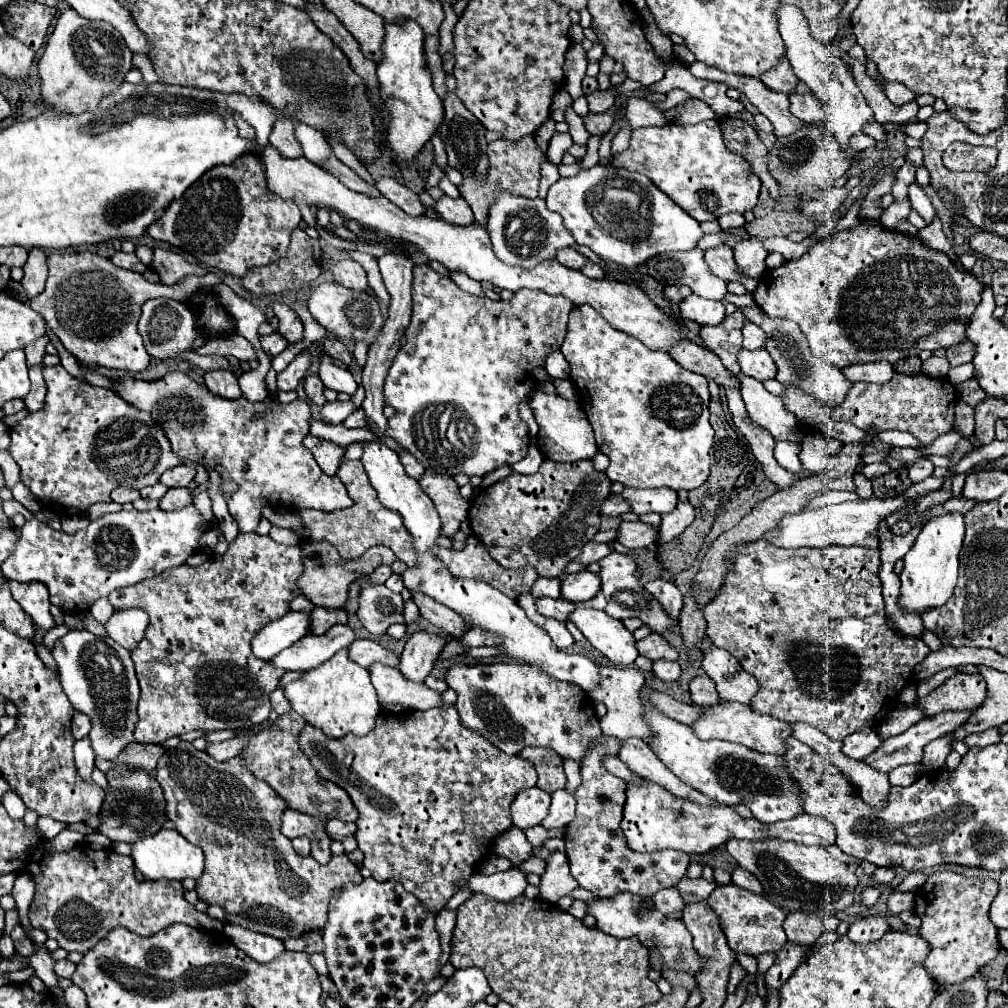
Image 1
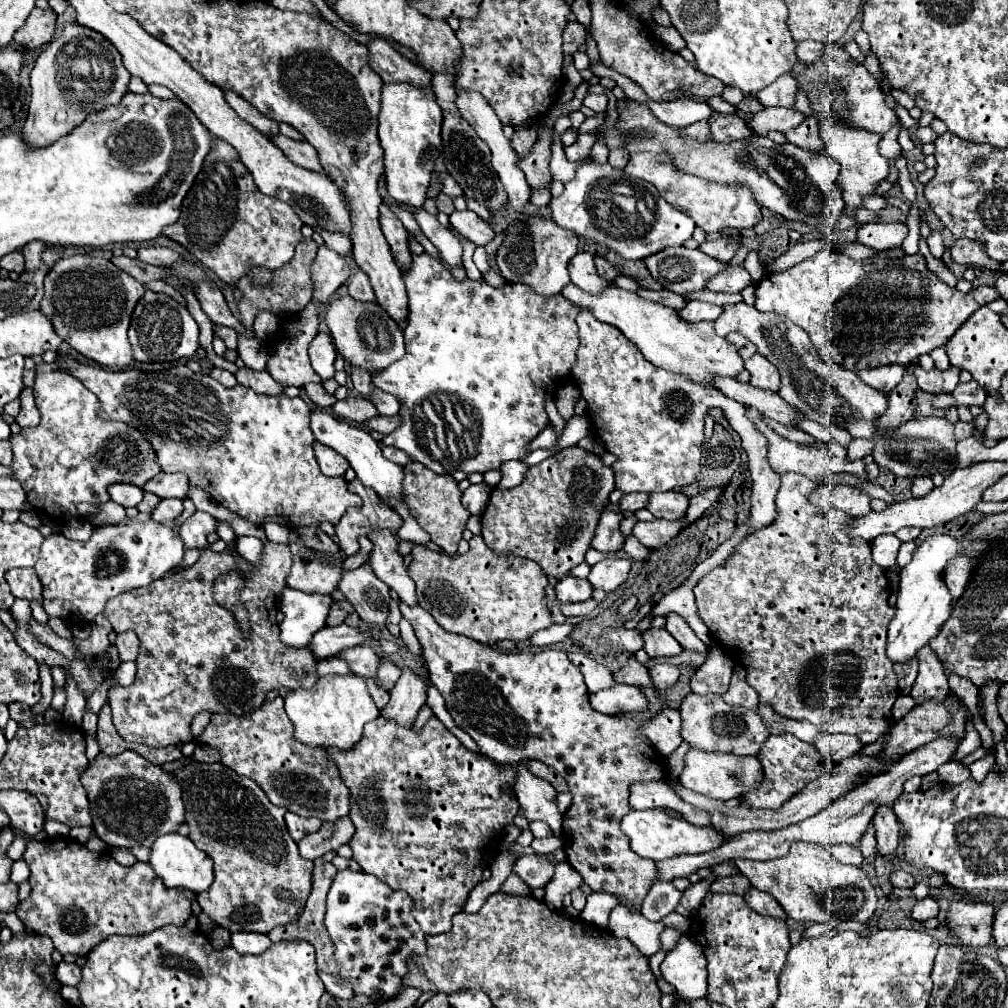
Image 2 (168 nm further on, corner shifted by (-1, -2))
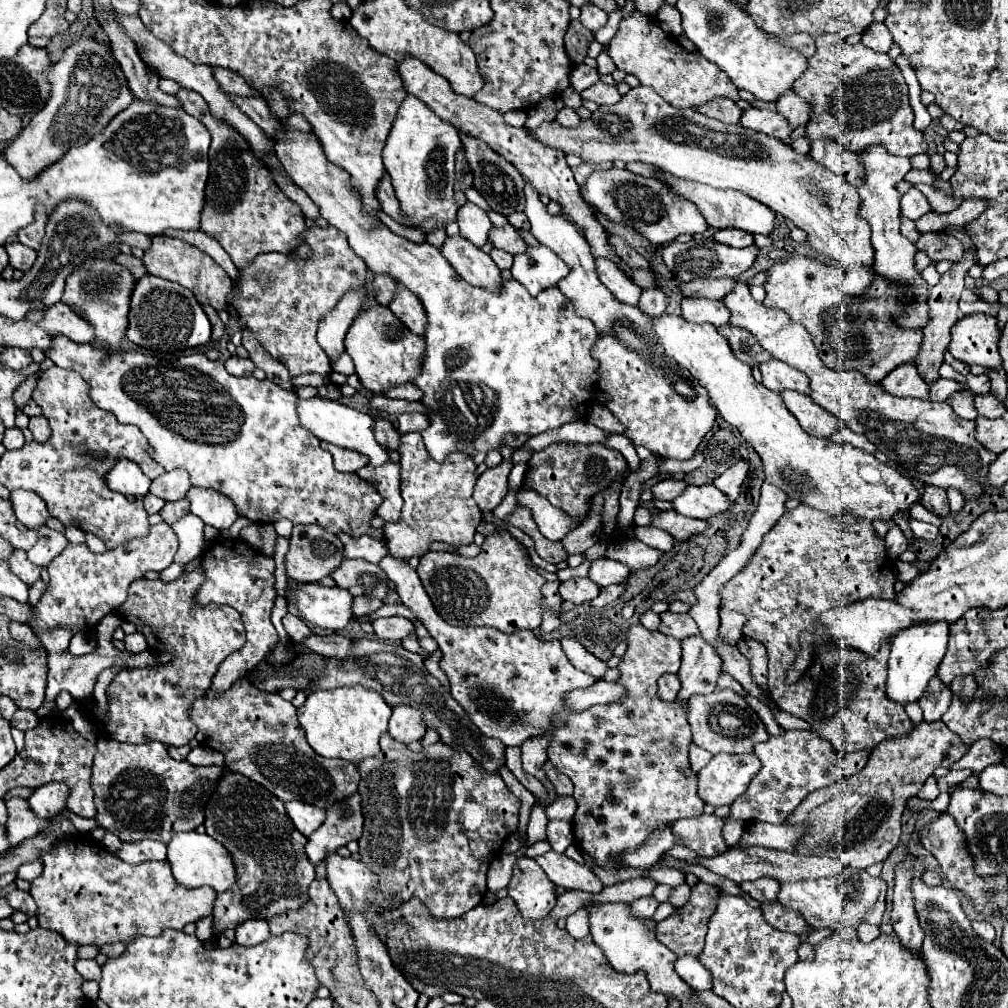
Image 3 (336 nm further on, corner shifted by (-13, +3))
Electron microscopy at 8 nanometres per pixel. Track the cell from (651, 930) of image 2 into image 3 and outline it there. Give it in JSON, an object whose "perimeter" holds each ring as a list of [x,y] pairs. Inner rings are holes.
{"perimeter":[[[642,897],[642,899],[636,899],[634,903],[630,903],[630,915],[644,917],[644,919],[652,921],[652,925],[656,925],[656,921],[652,919],[656,907],[658,907],[658,903],[654,897]]]}

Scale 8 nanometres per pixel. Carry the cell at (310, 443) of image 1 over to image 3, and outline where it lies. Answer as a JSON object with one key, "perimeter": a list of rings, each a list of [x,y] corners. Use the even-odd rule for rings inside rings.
{"perimeter":[[[320,443],[322,449],[330,451],[332,457],[334,457],[334,465],[338,471],[342,473],[356,473],[360,467],[366,465],[366,457],[356,453],[356,451],[350,451],[350,449],[342,449],[342,447],[336,447],[336,445],[330,445],[330,443]]]}

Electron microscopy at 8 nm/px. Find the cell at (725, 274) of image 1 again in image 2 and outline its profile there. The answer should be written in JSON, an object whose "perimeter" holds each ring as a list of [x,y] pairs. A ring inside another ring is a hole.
{"perimeter":[[[720,236],[718,240],[706,240],[700,244],[700,250],[716,260],[730,262],[736,256],[736,250],[742,246],[740,236]]]}

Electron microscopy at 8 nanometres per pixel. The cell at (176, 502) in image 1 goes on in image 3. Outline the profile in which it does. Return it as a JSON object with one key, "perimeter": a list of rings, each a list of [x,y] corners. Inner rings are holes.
{"perimeter":[[[184,497],[184,499],[180,499],[180,501],[170,501],[170,503],[166,503],[166,505],[162,507],[160,515],[162,515],[162,519],[164,519],[168,525],[172,525],[172,523],[178,521],[180,517],[184,517],[188,511],[190,511],[190,501]]]}

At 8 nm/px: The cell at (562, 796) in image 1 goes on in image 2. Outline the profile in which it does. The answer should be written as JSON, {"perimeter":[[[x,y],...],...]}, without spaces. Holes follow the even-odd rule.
{"perimeter":[[[530,822],[530,830],[532,830],[534,838],[550,838],[550,836],[554,836],[554,832],[550,830],[550,826],[546,822]]]}

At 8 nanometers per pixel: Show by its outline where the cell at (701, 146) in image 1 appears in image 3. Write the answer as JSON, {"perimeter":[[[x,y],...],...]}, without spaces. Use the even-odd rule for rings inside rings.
{"perimeter":[[[666,171],[658,173],[662,183],[666,183],[670,187],[670,191],[674,191],[680,197],[686,197],[688,201],[692,201],[700,213],[704,215],[704,219],[708,221],[710,227],[714,229],[728,229],[728,227],[736,227],[748,233],[762,233],[762,235],[770,235],[772,233],[772,223],[776,213],[770,211],[766,205],[758,203],[756,199],[750,199],[748,195],[742,195],[740,191],[730,191],[730,189],[714,189],[714,187],[706,187],[702,183],[694,183],[694,181],[686,181],[686,179],[678,179],[674,175],[666,175]]]}

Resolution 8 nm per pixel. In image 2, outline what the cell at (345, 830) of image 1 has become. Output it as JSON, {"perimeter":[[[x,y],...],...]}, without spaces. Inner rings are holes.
{"perimeter":[[[344,816],[342,820],[336,820],[336,822],[324,822],[318,832],[304,836],[298,842],[300,856],[306,860],[316,860],[316,858],[324,856],[326,852],[338,850],[338,846],[348,844],[352,834],[354,834],[354,824],[348,816]]]}

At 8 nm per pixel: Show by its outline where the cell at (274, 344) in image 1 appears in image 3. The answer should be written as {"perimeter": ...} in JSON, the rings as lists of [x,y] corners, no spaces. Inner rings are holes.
{"perimeter":[[[158,235],[158,237],[152,237],[152,247],[144,253],[142,261],[144,261],[150,275],[180,283],[182,287],[186,287],[194,293],[198,303],[212,305],[218,311],[230,307],[226,297],[232,291],[232,279],[226,275],[226,271],[212,257],[208,257],[200,249],[196,249],[194,245],[190,245],[186,241],[180,241],[180,239]]]}

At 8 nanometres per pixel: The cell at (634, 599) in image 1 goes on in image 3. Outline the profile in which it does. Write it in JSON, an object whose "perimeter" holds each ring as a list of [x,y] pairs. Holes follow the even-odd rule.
{"perimeter":[[[598,559],[592,563],[588,577],[598,585],[598,587],[608,587],[608,585],[618,585],[626,583],[630,575],[630,567],[614,561],[614,559]]]}

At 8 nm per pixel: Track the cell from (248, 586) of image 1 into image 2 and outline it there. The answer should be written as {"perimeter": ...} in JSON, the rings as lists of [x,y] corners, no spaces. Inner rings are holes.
{"perimeter":[[[268,542],[264,546],[264,562],[254,566],[252,576],[246,578],[246,588],[240,594],[240,600],[246,604],[250,612],[252,636],[244,640],[240,636],[240,628],[234,620],[234,614],[222,606],[218,606],[212,598],[214,580],[228,570],[236,570],[236,560],[228,552],[212,552],[204,548],[200,560],[180,572],[168,574],[146,588],[134,588],[124,592],[122,596],[114,596],[108,600],[104,608],[104,616],[108,618],[114,632],[132,630],[140,638],[140,654],[138,654],[138,672],[130,686],[126,688],[110,688],[108,704],[112,708],[112,722],[116,732],[126,742],[146,744],[146,746],[178,746],[192,740],[190,722],[198,712],[230,712],[242,714],[254,708],[260,708],[266,700],[266,694],[274,688],[312,688],[318,682],[316,660],[308,646],[304,648],[288,648],[280,640],[280,630],[276,624],[278,612],[278,594],[286,586],[286,576],[290,572],[290,550],[286,544]]]}

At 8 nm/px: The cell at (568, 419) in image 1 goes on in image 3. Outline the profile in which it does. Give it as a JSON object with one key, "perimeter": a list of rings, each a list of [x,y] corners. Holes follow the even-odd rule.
{"perimeter":[[[504,445],[500,450],[503,457],[500,465],[486,469],[478,477],[478,483],[474,489],[474,501],[482,511],[494,511],[502,503],[504,495],[508,493],[508,475],[512,471],[513,450],[512,447]]]}

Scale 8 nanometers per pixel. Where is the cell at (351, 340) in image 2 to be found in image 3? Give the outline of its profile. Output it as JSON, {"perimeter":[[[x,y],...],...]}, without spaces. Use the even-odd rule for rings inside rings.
{"perimeter":[[[374,305],[358,313],[354,323],[346,333],[346,353],[356,365],[356,375],[362,385],[372,393],[382,393],[388,387],[412,381],[420,371],[420,361],[424,353],[424,339],[414,335],[404,327],[404,323],[392,315],[384,305]]]}

